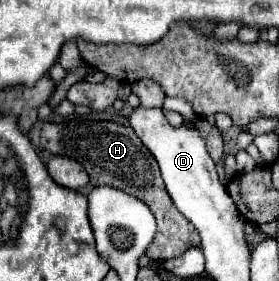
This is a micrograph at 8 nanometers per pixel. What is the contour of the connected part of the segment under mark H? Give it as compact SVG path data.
M70 119L64 123L44 123L40 143L46 151L52 155L64 155L70 159L78 159L86 173L90 175L90 183L96 185L110 185L116 189L122 189L124 193L140 199L150 207L150 211L156 217L156 237L146 249L146 257L152 261L168 261L190 247L200 245L200 235L196 227L174 207L156 159L148 149L142 145L142 141L136 137L134 129L128 125L120 125L114 121L90 121L90 119Z

